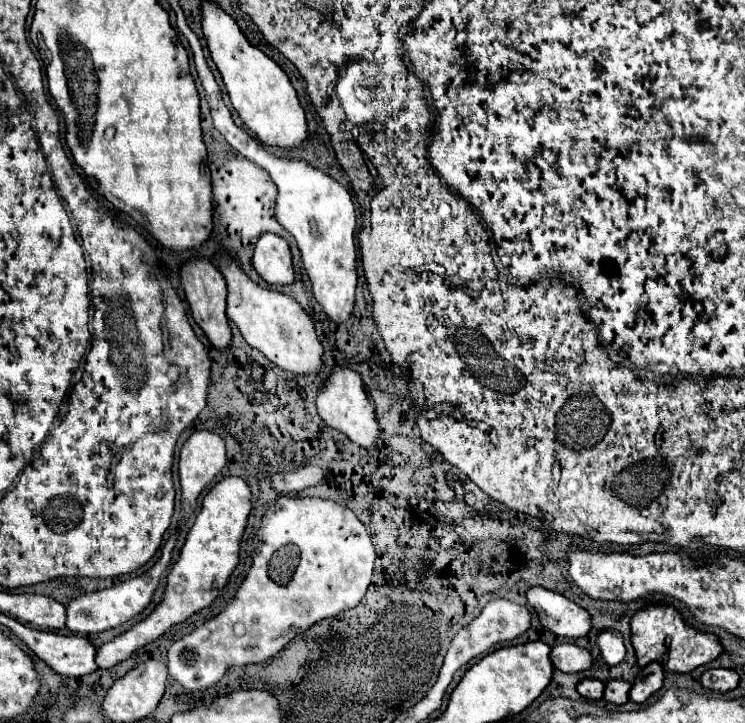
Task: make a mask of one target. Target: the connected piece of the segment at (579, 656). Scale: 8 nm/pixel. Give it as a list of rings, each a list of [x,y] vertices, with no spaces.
[[[554,644],[550,650],[550,662],[562,672],[582,672],[592,666],[592,656],[586,648],[576,644]]]

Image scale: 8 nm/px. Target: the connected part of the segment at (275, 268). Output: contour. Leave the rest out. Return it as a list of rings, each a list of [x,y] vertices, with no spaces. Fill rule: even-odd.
[[[262,234],[256,242],[252,266],[268,284],[292,284],[292,254],[288,242],[278,234]]]

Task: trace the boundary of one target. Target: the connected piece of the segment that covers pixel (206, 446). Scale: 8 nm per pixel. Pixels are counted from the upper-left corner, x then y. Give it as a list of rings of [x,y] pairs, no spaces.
[[[196,430],[180,450],[178,474],[182,502],[194,506],[200,492],[212,482],[226,464],[224,440],[208,430]]]

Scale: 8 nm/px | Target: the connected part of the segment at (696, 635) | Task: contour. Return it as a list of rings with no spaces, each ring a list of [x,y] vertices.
[[[650,604],[638,610],[630,620],[630,642],[640,666],[658,662],[668,672],[692,672],[694,668],[716,660],[722,652],[722,644],[716,634],[688,626],[682,614],[668,604]]]

